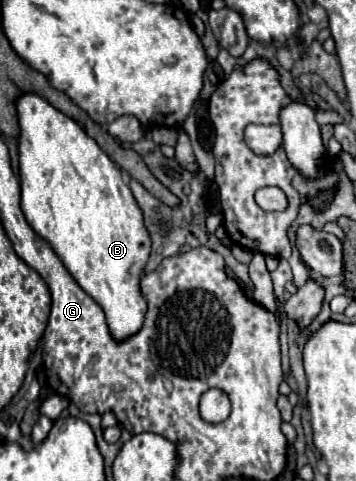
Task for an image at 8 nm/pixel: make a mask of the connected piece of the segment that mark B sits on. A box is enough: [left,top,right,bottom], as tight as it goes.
[16,92,150,340]

